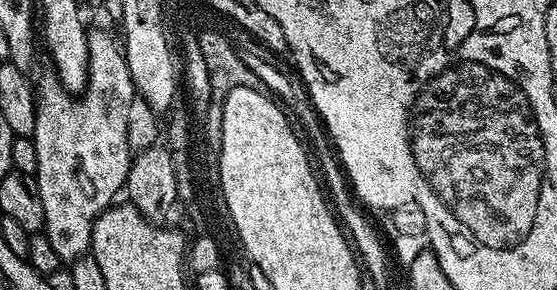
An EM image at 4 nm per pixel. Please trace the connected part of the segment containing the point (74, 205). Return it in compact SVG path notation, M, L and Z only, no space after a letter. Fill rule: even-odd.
M90 30L89 34L89 79L86 81L85 90L80 97L74 97L69 92L61 88L61 82L57 80L56 74L48 73L41 80L35 83L35 100L37 111L35 113L35 129L32 133L32 141L35 145L35 154L39 156L39 169L35 176L37 180L37 188L39 189L39 198L43 200L43 221L45 229L43 234L47 241L51 243L55 253L61 261L72 261L81 258L90 250L93 241L93 222L98 216L108 208L114 200L118 198L117 194L122 194L125 182L129 176L129 165L131 162L131 152L129 142L127 141L127 109L131 109L131 101L135 97L133 82L131 81L131 73L127 69L127 61L125 60L124 50L108 35L105 31Z

